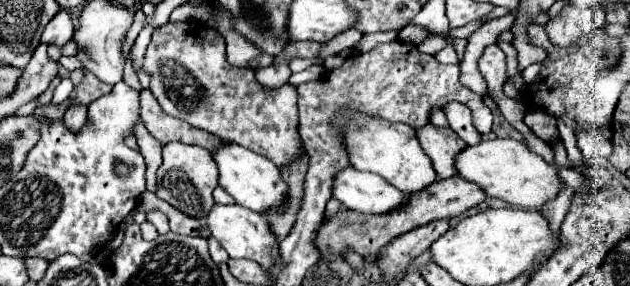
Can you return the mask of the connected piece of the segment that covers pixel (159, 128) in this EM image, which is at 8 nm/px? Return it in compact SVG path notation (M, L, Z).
M141 91L141 119L147 125L149 133L161 143L167 145L169 141L181 141L187 145L199 145L209 151L217 147L215 139L209 139L207 131L201 131L183 119L167 115L151 91Z

